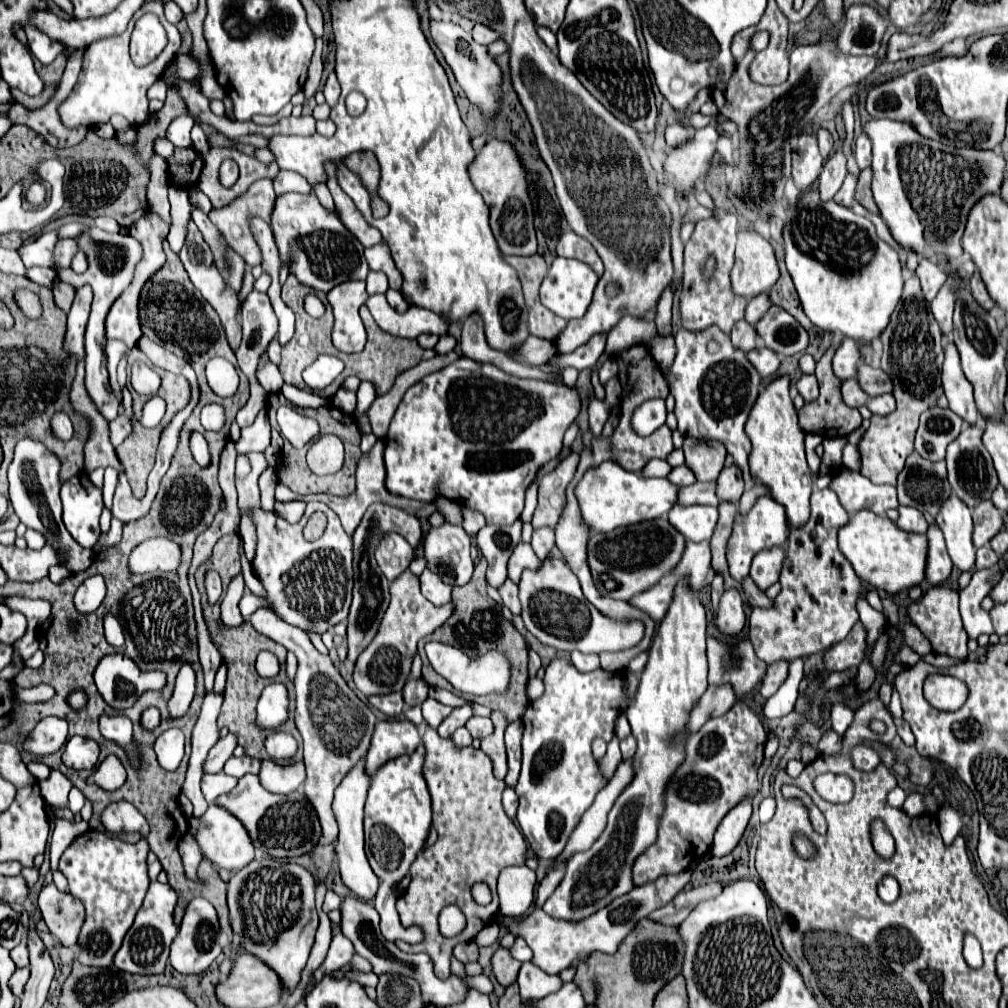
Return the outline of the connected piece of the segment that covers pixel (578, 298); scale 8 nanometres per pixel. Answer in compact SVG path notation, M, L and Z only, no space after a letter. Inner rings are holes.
M556 257L540 287L544 307L562 319L578 319L586 313L598 275L580 261Z

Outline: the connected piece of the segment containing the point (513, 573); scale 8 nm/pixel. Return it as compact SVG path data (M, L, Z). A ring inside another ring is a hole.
M520 543L512 551L512 557L508 559L508 577L518 583L524 569L538 569L538 567L540 567L540 559L532 551L530 543Z

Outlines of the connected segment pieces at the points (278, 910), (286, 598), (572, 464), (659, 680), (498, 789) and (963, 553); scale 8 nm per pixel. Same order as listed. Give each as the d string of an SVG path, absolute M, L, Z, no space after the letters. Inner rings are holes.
M254 859L228 881L232 929L234 933L240 933L242 947L264 961L280 977L284 993L292 993L300 983L318 929L314 887L316 879L304 867L276 859Z
M308 503L302 521L290 525L278 513L264 511L260 505L260 509L256 509L254 527L256 527L256 555L252 559L252 571L256 579L262 583L266 591L264 599L270 603L272 611L282 621L288 621L290 625L296 625L298 629L314 631L314 633L324 633L336 623L346 621L350 601L352 601L352 537L344 533L338 515L332 513L332 509L324 503ZM314 511L324 511L324 515L328 517L328 525L320 539L306 541L302 537L302 529Z
M570 453L552 473L548 473L538 491L538 507L532 515L532 527L554 527L560 519L560 513L566 505L566 485L572 481L578 465L578 453Z
M680 577L674 599L664 619L658 623L648 649L648 661L636 697L626 709L632 735L638 739L638 751L634 755L636 777L610 809L604 833L588 851L576 853L576 857L568 861L564 879L544 903L544 911L550 917L584 919L632 889L632 863L656 841L660 813L664 811L664 787L676 771L676 765L684 761L684 741L676 745L672 737L684 731L690 709L704 695L708 687L706 675L706 611L692 591L688 577Z
M426 725L424 731L424 779L432 797L432 827L438 839L432 847L424 849L410 865L412 881L408 889L398 897L396 909L404 927L420 927L424 941L410 945L396 941L396 947L404 953L426 953L434 963L434 973L440 979L450 977L450 955L454 945L472 941L472 937L494 919L498 913L496 879L504 867L524 865L526 841L518 827L506 817L502 809L504 781L492 773L492 759L474 747L456 747L452 739L442 739L436 729ZM486 883L492 891L490 905L478 905L472 899L472 885ZM446 905L458 905L466 915L466 927L458 937L442 937L438 931L438 915Z
M950 495L942 505L940 513L936 515L936 523L940 525L948 553L952 555L952 563L960 571L968 571L974 567L976 547L972 545L972 511L960 497Z

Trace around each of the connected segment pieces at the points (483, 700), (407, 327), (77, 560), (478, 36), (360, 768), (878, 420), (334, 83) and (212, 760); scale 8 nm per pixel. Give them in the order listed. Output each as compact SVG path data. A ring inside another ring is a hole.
M480 559L480 563L474 569L472 581L468 581L468 585L462 587L454 587L452 589L452 603L454 603L454 611L452 617L448 617L448 621L444 625L440 625L440 629L436 629L432 635L424 637L418 643L418 651L422 655L424 667L422 667L422 679L428 685L434 687L442 687L448 689L448 681L444 681L434 669L432 665L428 665L428 657L424 653L424 645L428 641L440 641L440 643L448 643L448 645L456 645L468 653L486 653L486 649L498 649L502 653L508 653L508 659L512 663L512 681L506 693L494 693L494 695L486 695L486 697L470 697L480 705L490 707L492 711L498 709L502 713L506 713L508 721L518 721L524 715L524 709L528 705L528 695L526 695L526 683L528 683L528 645L526 639L514 629L514 625L502 615L500 607L496 605L496 601L492 597L488 597L486 593L486 561Z
M370 295L366 307L380 329L393 336L415 339L423 333L443 336L448 332L448 325L446 327L446 323L434 312L413 305L407 315L400 315L386 303L384 295Z
M22 439L16 445L14 461L8 467L8 481L10 481L10 501L20 517L20 523L24 523L30 529L36 529L46 537L46 543L54 549L60 549L64 553L64 561L68 561L68 571L78 573L86 571L94 559L94 553L90 549L84 549L80 545L68 545L68 531L62 523L62 505L60 497L54 493L58 487L58 481L54 481L54 469L46 469L46 447L32 439Z
M480 23L474 25L474 29L472 29L472 37L474 37L474 41L480 43L480 45L488 45L488 43L500 39L492 29L488 29L486 25L480 25Z
M360 759L356 763L354 769L350 769L350 773L342 779L342 783L338 785L336 793L334 793L334 803L332 803L332 811L334 811L334 817L338 821L338 827L340 827L340 833L338 833L338 841L336 841L336 857L338 857L338 865L340 865L340 875L342 875L342 881L344 885L360 899L364 901L372 901L376 891L378 891L378 877L374 875L368 859L366 859L366 853L364 853L364 831L362 831L362 819L364 819L364 801L366 801L366 791L370 787L370 777L366 775L366 769L364 769L364 759Z
M910 277L906 281L908 283L904 299L892 313L892 319L884 329L884 337L880 337L884 345L882 371L888 373L888 377L892 377L892 395L896 399L896 411L886 417L872 415L870 427L866 429L858 445L862 455L860 473L866 475L872 483L896 485L896 477L904 469L906 457L914 451L914 435L918 429L920 413L934 407L938 397L942 395L940 369L944 361L944 351L940 345L940 327L930 313L928 301L922 295L918 279Z
M334 73L328 75L328 81L324 85L324 97L326 97L326 103L330 107L334 107L336 101L338 101L338 97L340 97L340 85L338 85L338 79L336 79Z
M228 733L226 737L222 737L210 751L208 751L208 757L204 761L204 773L210 773L210 771L216 771L218 767L224 765L224 761L228 757L232 757L232 751L236 747L236 737L232 733Z

